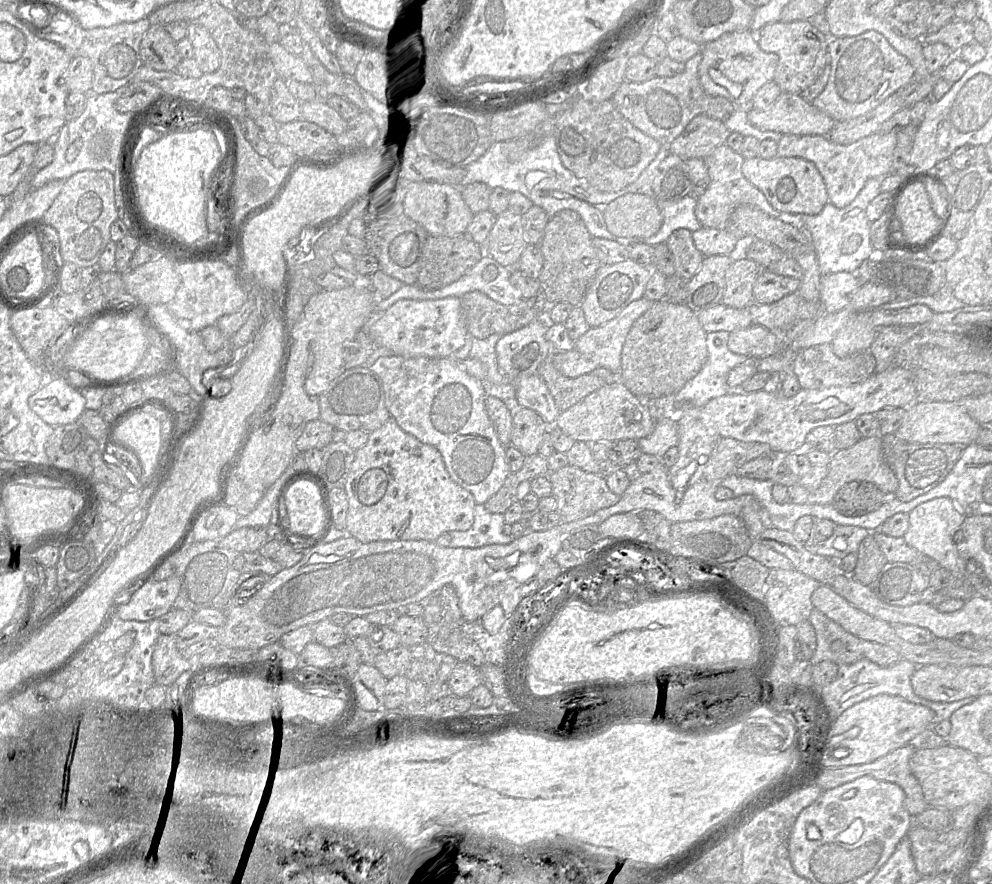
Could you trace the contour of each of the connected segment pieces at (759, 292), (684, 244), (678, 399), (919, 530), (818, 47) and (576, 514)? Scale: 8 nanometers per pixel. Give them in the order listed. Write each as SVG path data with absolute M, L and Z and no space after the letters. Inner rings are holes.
M763 269L753 286L753 302L770 304L784 296L797 292L801 280L775 274Z
M680 228L666 241L674 257L675 274L687 281L697 273L704 258L696 248L691 233L687 229Z
M727 331L706 333L708 358L698 374L689 380L681 390L673 394L675 396L675 409L681 407L681 405L693 405L702 408L713 398L733 394L735 392L742 392L741 389L734 389L730 387L727 384L727 378L730 371L739 364L745 362L748 357L729 350L727 347L729 335L730 332ZM715 339L720 340L720 345L716 345L714 343Z
M947 497L934 498L916 506L909 514L909 528L904 534L906 543L919 553L936 560L940 567L949 570L954 577L965 578L965 565L967 561L958 555L954 535L960 529L966 514L963 509Z
M809 20L767 24L756 33L756 39L763 51L775 53L779 58L773 81L782 92L801 94L817 81L825 69L831 38L822 34Z
M569 464L548 476L561 522L582 519L620 499L608 488L605 477Z

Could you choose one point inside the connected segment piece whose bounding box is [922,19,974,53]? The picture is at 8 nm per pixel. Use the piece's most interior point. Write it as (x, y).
(955, 34)

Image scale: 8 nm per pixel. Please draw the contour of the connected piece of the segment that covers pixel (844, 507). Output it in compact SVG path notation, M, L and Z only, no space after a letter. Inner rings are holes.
M854 480L836 492L831 504L846 516L861 516L880 507L889 497L871 482Z

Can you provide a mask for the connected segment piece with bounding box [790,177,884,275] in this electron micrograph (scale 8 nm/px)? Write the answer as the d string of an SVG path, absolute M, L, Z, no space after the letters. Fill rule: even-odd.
M884 177L870 178L856 198L844 208L838 208L828 201L821 212L816 215L796 215L791 217L790 220L799 224L811 235L821 275L838 272L851 272L855 274L856 269L862 262L868 259L875 251L870 239L871 222L867 217L867 207L881 192L883 179ZM852 234L859 234L862 237L861 245L855 252L844 254L841 251L841 243L844 238Z

